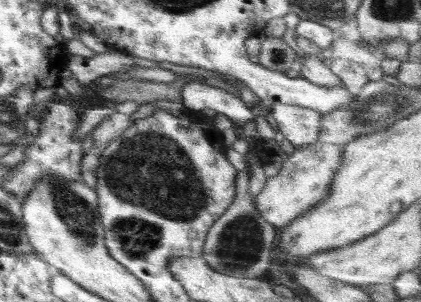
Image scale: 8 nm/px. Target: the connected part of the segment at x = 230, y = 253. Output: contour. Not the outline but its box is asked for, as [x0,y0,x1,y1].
[201,171,278,278]

